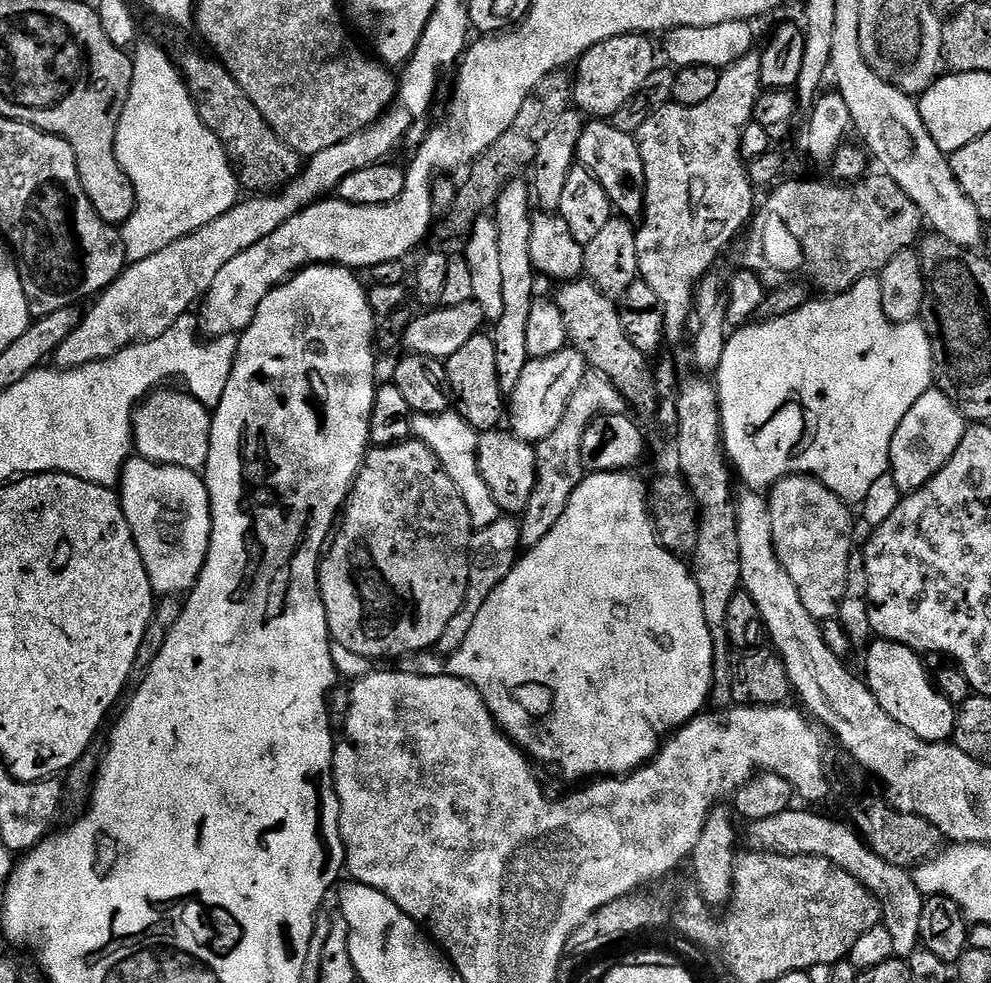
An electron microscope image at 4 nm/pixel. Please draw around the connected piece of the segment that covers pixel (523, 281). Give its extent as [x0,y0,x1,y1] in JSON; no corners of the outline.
[490,178,538,394]

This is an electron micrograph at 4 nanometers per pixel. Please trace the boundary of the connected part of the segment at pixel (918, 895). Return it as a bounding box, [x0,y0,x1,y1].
[742,806,926,958]

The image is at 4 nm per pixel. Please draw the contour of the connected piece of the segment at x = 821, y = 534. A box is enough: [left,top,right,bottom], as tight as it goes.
[766,476,854,622]

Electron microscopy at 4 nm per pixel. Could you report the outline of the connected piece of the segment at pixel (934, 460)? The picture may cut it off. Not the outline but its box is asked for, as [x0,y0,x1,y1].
[888,390,965,494]

